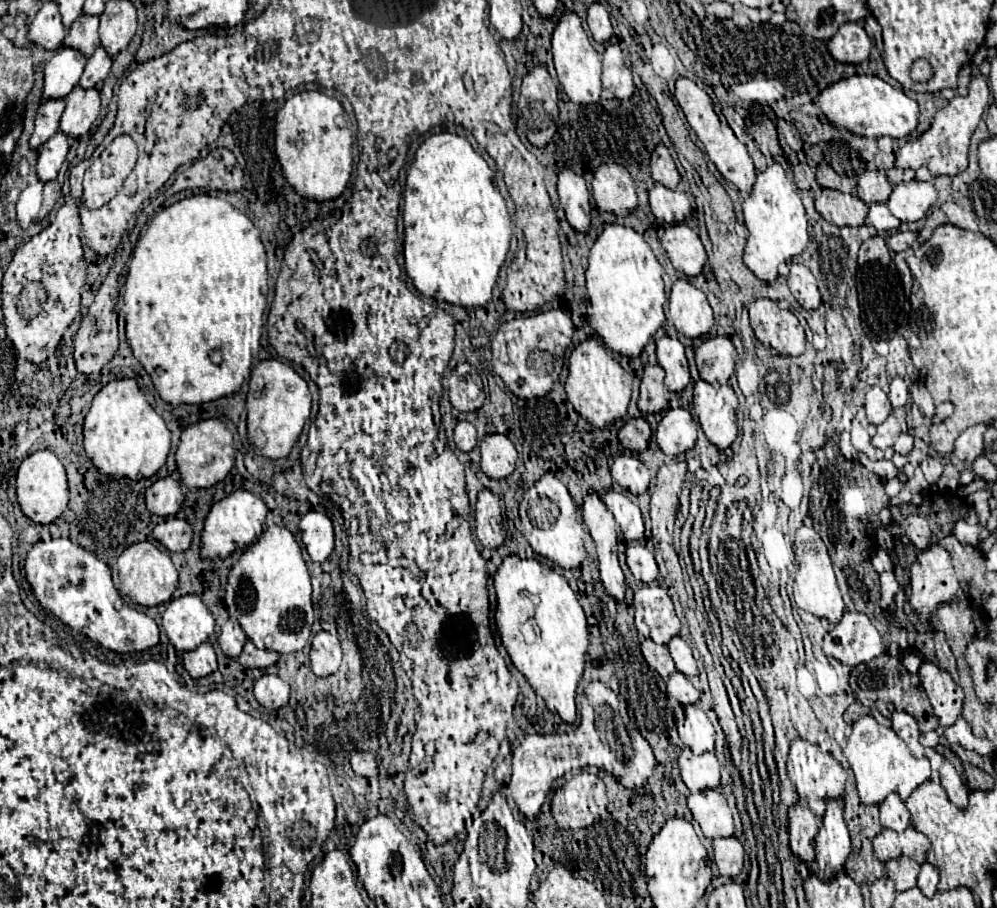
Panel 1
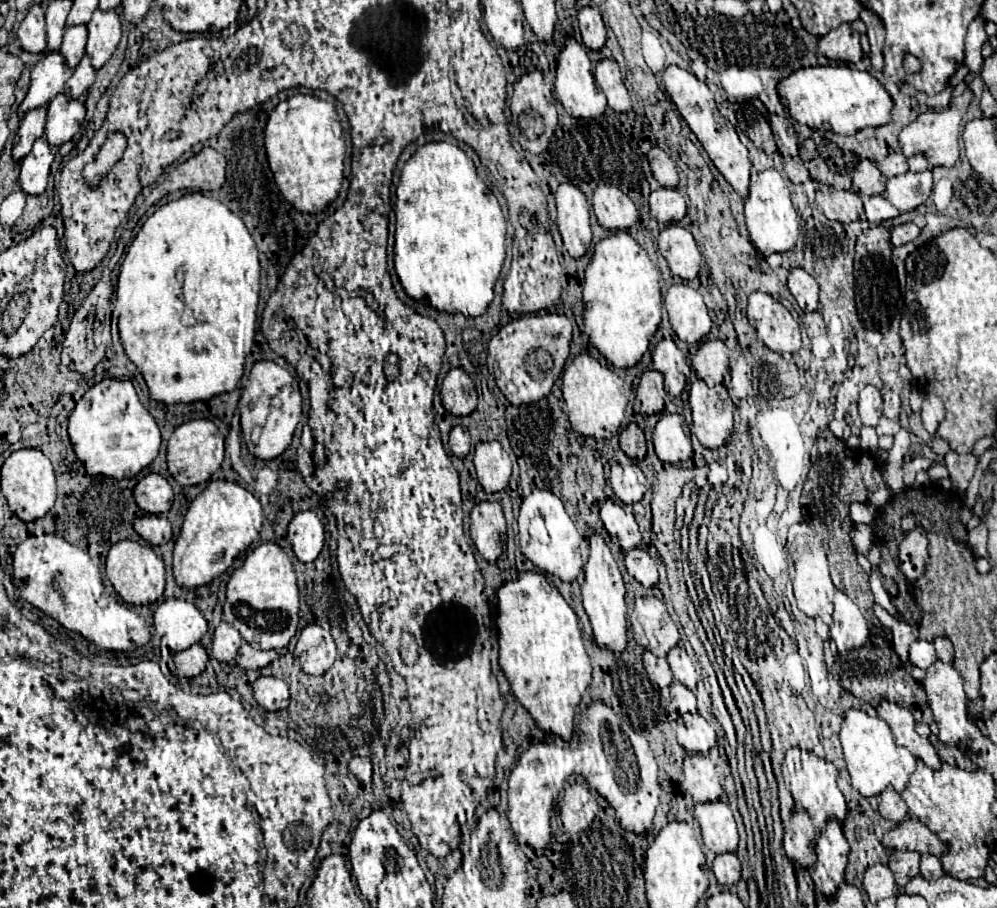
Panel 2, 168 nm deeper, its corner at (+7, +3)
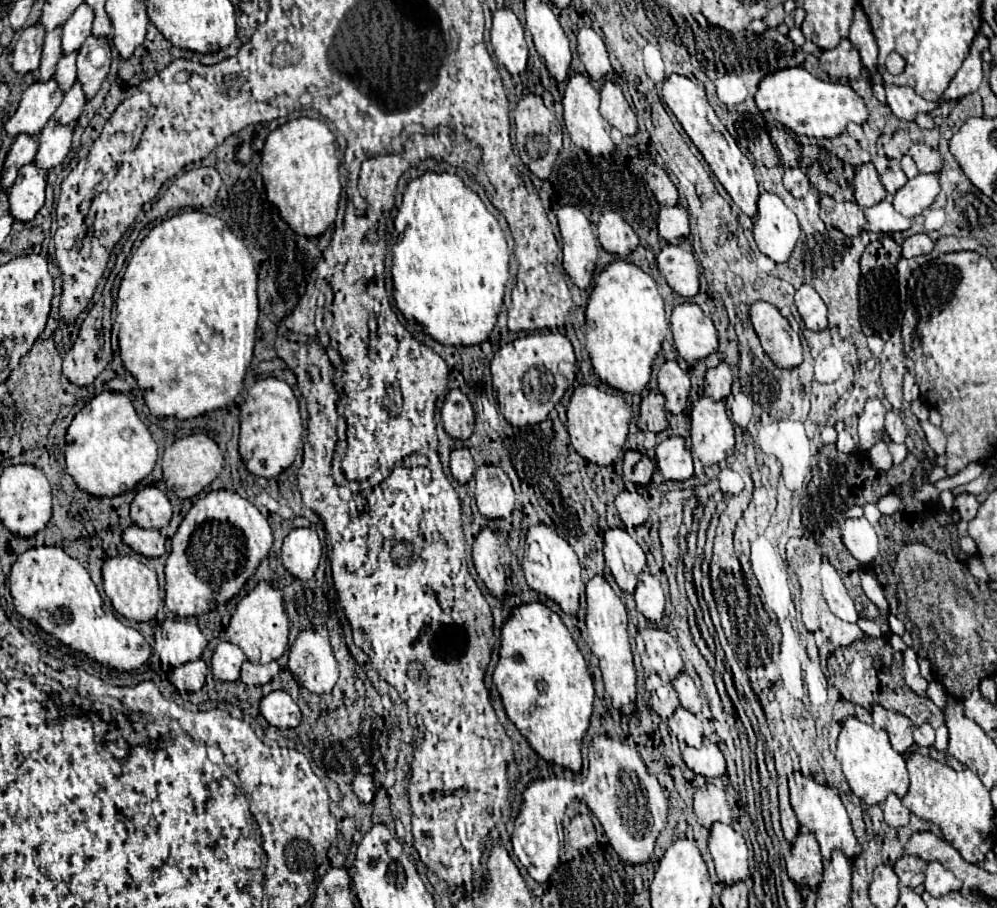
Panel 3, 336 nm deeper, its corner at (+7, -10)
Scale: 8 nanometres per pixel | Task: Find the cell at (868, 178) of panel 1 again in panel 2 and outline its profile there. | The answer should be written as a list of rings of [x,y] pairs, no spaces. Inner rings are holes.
[[[861,160],[857,164],[857,168],[853,170],[853,190],[859,196],[883,194],[885,182],[887,182],[887,178],[879,172],[875,162],[871,162],[871,160]]]

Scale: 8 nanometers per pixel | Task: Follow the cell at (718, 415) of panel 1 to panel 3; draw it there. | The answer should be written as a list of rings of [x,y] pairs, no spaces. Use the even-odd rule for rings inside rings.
[[[701,397],[691,411],[691,453],[703,465],[715,465],[727,459],[735,449],[733,425],[723,401]]]

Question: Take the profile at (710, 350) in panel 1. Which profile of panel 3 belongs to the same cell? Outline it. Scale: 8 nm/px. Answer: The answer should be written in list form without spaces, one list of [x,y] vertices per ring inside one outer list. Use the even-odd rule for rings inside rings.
[[[719,363],[713,369],[707,369],[705,383],[703,383],[705,395],[713,401],[721,401],[731,393],[731,369],[727,363]]]

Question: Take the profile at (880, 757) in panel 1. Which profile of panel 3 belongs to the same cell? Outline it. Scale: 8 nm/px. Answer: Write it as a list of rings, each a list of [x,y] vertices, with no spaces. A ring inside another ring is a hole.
[[[849,717],[843,723],[843,729],[837,739],[837,761],[843,767],[843,773],[849,781],[851,791],[867,805],[883,803],[889,793],[895,793],[899,799],[905,797],[909,789],[909,777],[903,755],[895,753],[889,745],[889,737],[883,729],[875,731],[871,725],[859,721],[857,717]]]

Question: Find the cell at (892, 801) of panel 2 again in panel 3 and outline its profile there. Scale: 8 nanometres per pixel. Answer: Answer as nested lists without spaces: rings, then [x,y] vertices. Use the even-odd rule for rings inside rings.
[[[889,795],[883,803],[883,813],[885,813],[885,823],[889,827],[903,827],[909,823],[909,809],[903,807],[901,799],[897,795]]]

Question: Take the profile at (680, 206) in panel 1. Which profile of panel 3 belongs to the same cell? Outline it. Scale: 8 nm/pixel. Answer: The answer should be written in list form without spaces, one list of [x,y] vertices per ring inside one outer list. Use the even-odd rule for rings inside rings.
[[[661,207],[659,211],[659,237],[669,243],[681,243],[689,235],[689,213],[687,209],[675,207]]]

